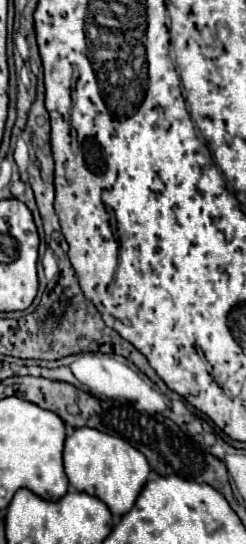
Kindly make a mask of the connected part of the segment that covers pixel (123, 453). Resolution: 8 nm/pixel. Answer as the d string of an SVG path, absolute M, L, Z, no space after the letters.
M93 428L73 430L73 434L67 436L63 462L65 462L65 474L69 478L69 484L77 492L91 494L101 502L105 502L111 514L117 518L121 518L133 508L151 472L145 456L139 450L135 450L121 438L101 434L99 430L93 430Z

